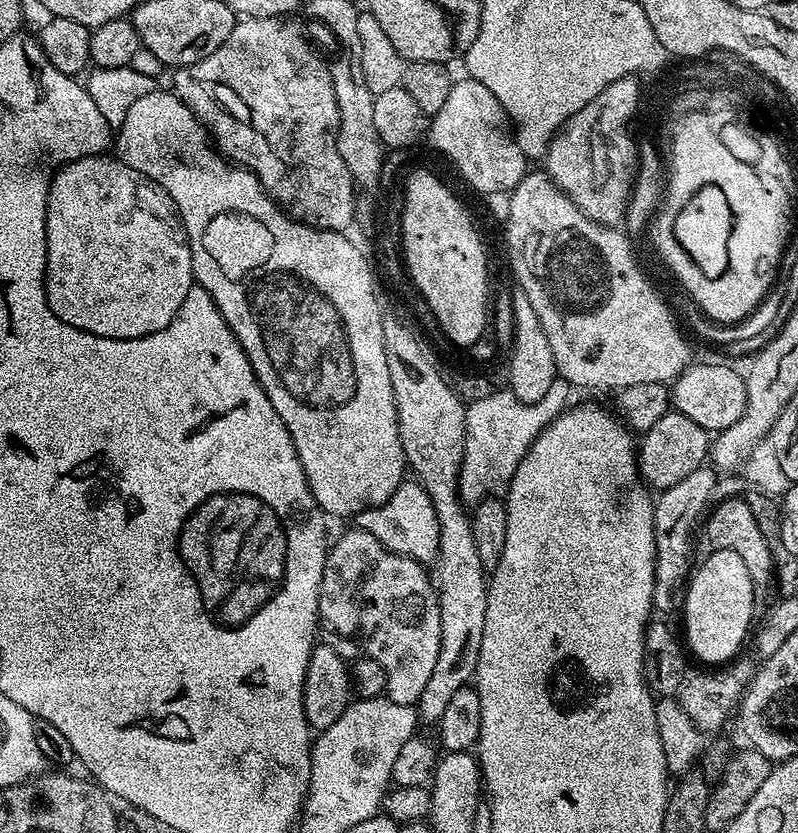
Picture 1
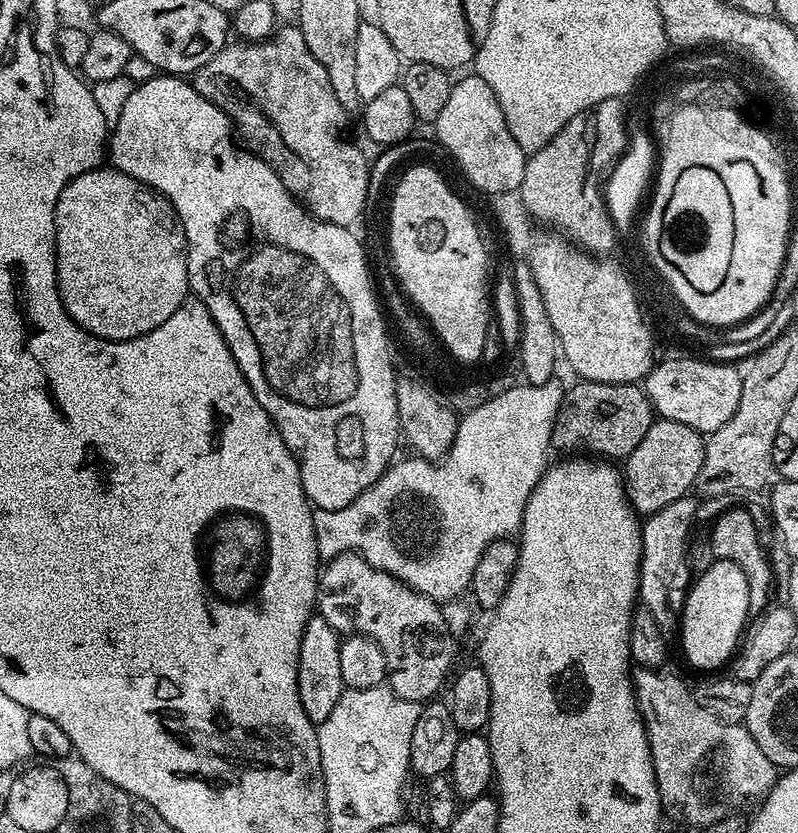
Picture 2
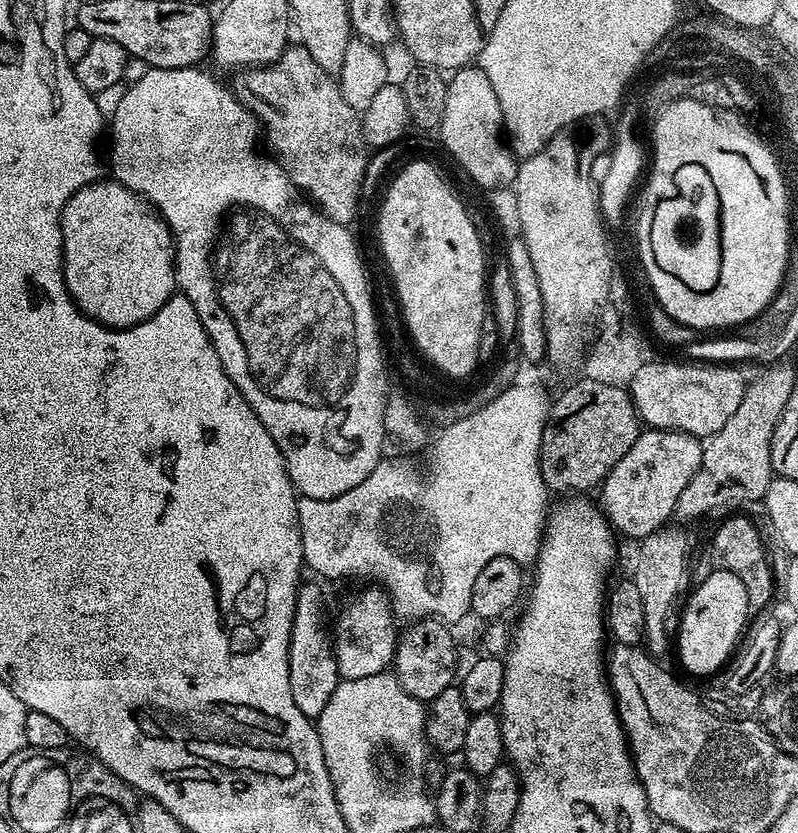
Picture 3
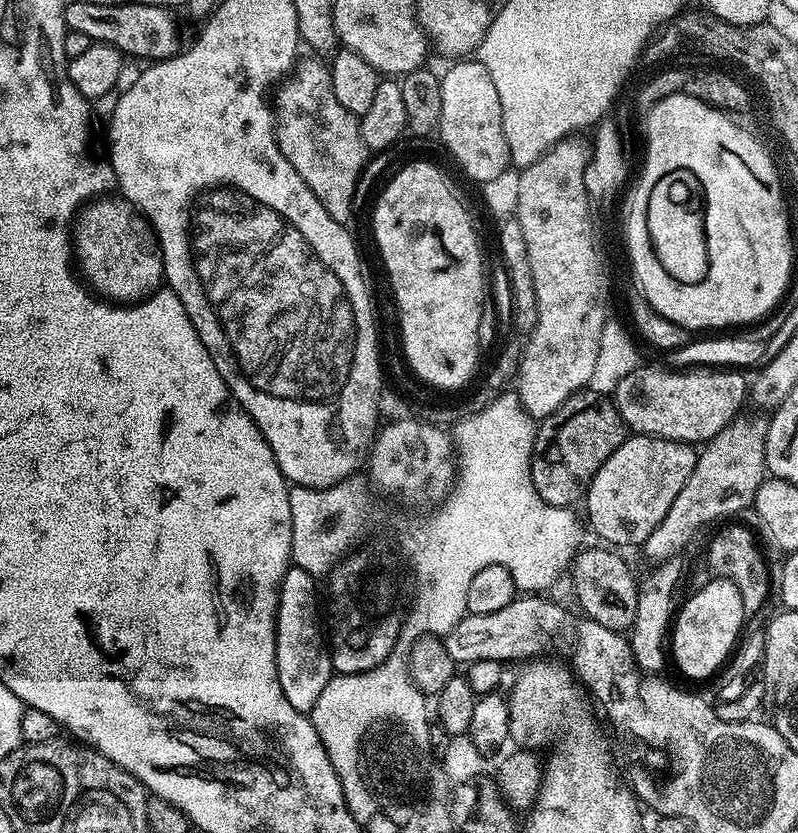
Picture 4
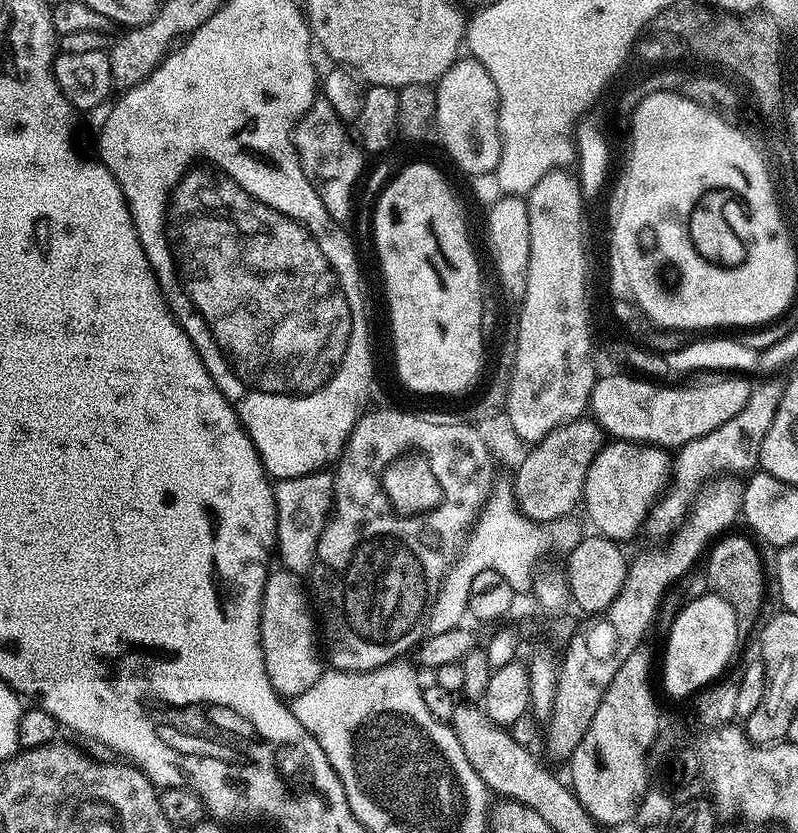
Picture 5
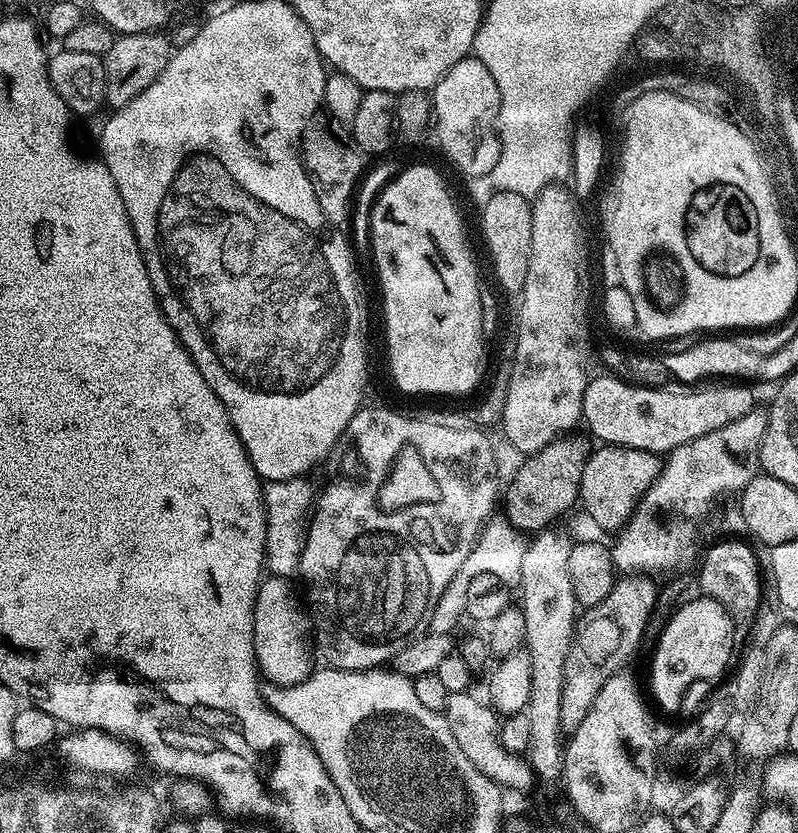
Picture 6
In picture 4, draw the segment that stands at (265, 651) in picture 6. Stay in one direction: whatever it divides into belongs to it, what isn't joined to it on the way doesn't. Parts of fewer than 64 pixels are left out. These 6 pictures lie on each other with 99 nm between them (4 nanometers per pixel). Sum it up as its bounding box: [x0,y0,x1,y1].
[276,566,334,714]

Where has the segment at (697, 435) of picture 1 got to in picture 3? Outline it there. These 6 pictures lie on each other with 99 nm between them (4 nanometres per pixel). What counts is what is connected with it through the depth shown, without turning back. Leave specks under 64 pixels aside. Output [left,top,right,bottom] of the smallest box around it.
[599,428,704,542]

